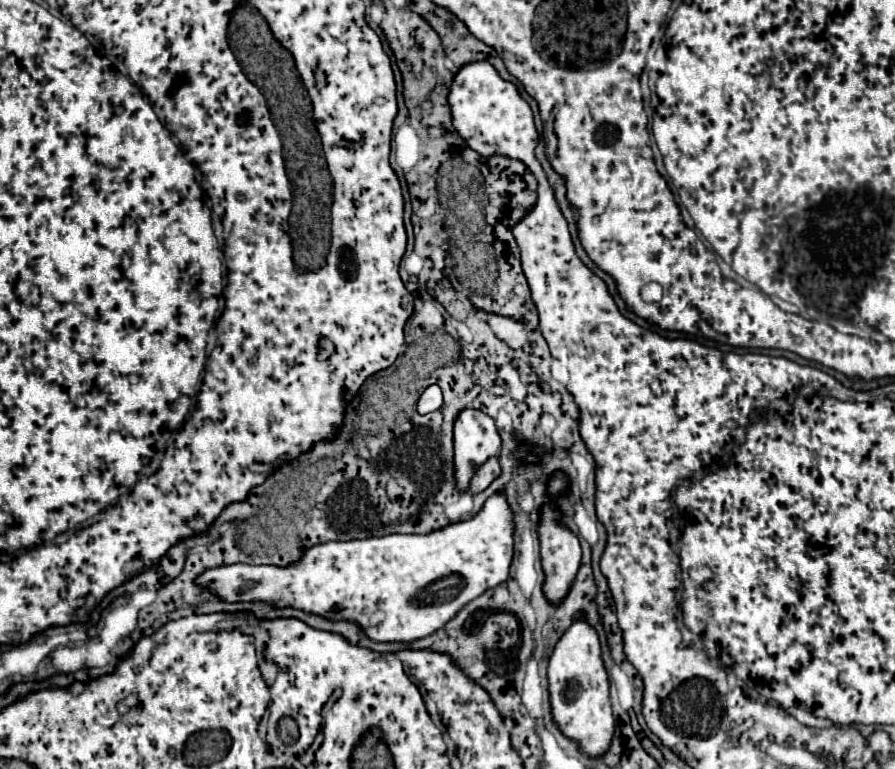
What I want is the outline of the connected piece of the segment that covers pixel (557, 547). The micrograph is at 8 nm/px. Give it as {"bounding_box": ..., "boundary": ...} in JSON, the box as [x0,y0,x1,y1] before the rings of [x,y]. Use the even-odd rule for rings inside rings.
{"bounding_box":[539,502,581,604],"boundary":[[[555,502],[547,504],[541,512],[541,522],[539,522],[539,540],[541,540],[541,560],[543,560],[543,572],[545,572],[545,582],[543,582],[543,594],[547,602],[557,602],[561,604],[561,598],[569,594],[569,586],[573,584],[573,578],[577,576],[579,564],[581,564],[581,546],[577,536],[559,524],[561,514],[555,508]]]}

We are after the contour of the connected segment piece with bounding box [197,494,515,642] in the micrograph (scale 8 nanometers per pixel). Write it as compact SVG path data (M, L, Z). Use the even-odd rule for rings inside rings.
M493 494L475 518L449 524L443 530L421 536L391 534L383 538L325 542L323 546L305 550L305 554L289 566L251 566L237 562L205 570L197 576L197 584L209 588L225 602L265 602L273 608L301 608L303 612L327 620L357 622L373 642L413 642L437 632L465 604L507 580L513 558L513 528L513 512L507 500L501 494Z

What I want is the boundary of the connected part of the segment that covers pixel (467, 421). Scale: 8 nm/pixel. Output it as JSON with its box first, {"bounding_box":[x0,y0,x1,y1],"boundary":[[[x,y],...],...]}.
{"bounding_box":[455,410,501,492],"boundary":[[[463,410],[455,422],[455,478],[463,492],[475,470],[501,448],[493,418],[481,410]]]}

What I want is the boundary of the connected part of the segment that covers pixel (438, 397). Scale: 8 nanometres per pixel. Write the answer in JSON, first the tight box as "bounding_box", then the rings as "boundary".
{"bounding_box":[417,384,443,415],"boundary":[[[434,384],[425,389],[417,402],[417,411],[424,415],[439,410],[443,405],[443,396],[438,385]]]}

